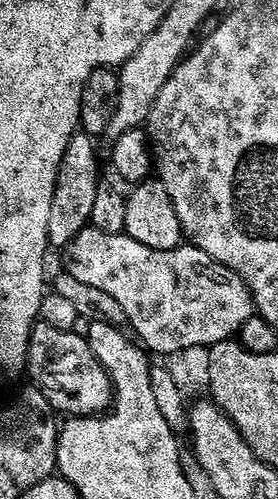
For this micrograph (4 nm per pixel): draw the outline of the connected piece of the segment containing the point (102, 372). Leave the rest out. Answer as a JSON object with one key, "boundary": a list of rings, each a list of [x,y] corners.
{"boundary":[[[39,321],[30,337],[30,361],[28,374],[35,378],[37,389],[59,415],[70,418],[102,416],[116,401],[116,387],[105,368],[94,357],[89,341],[81,333],[57,330]]]}

